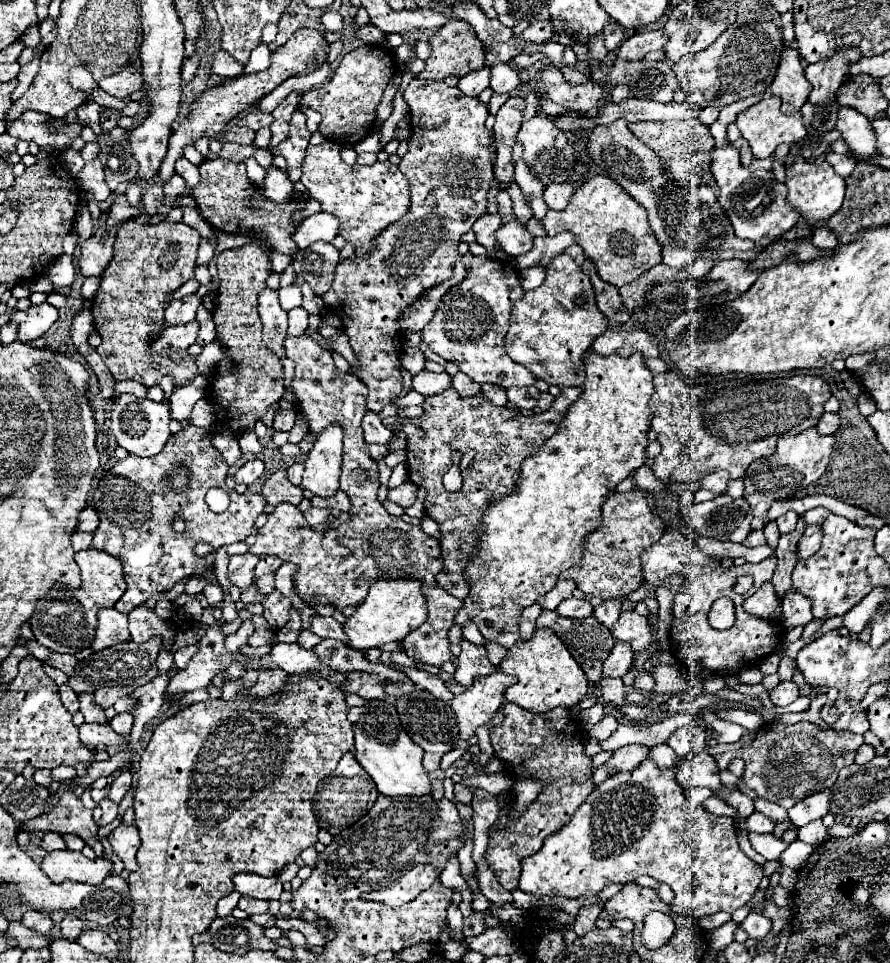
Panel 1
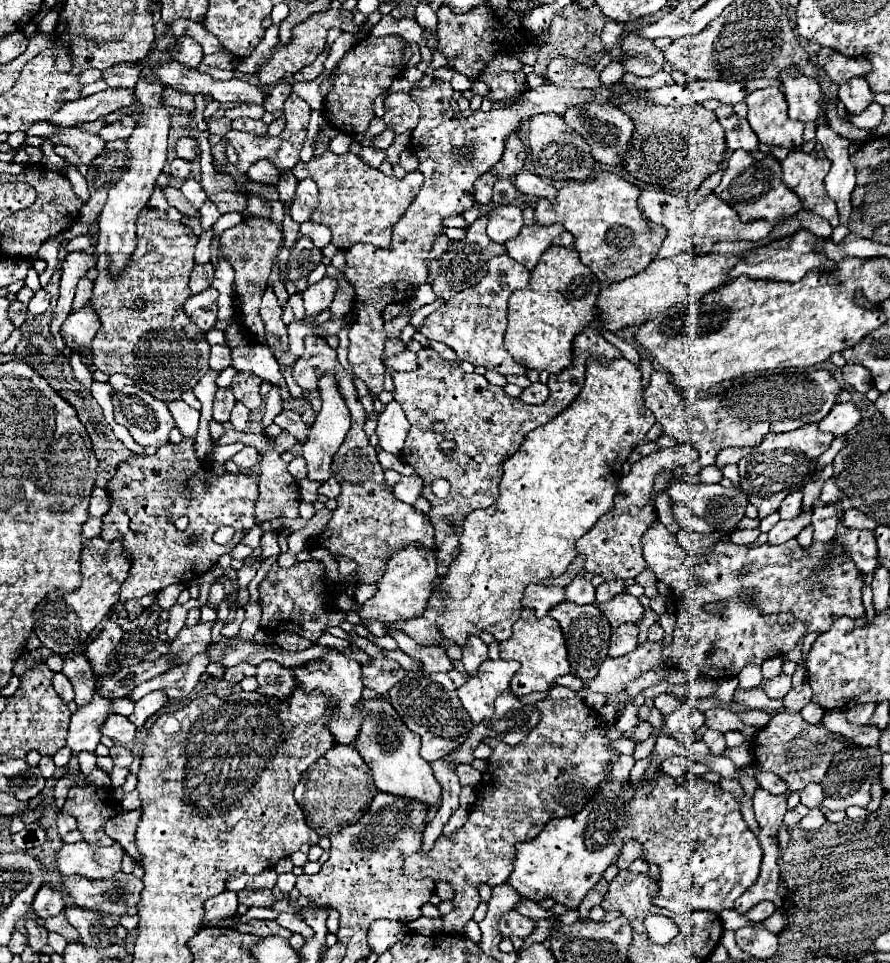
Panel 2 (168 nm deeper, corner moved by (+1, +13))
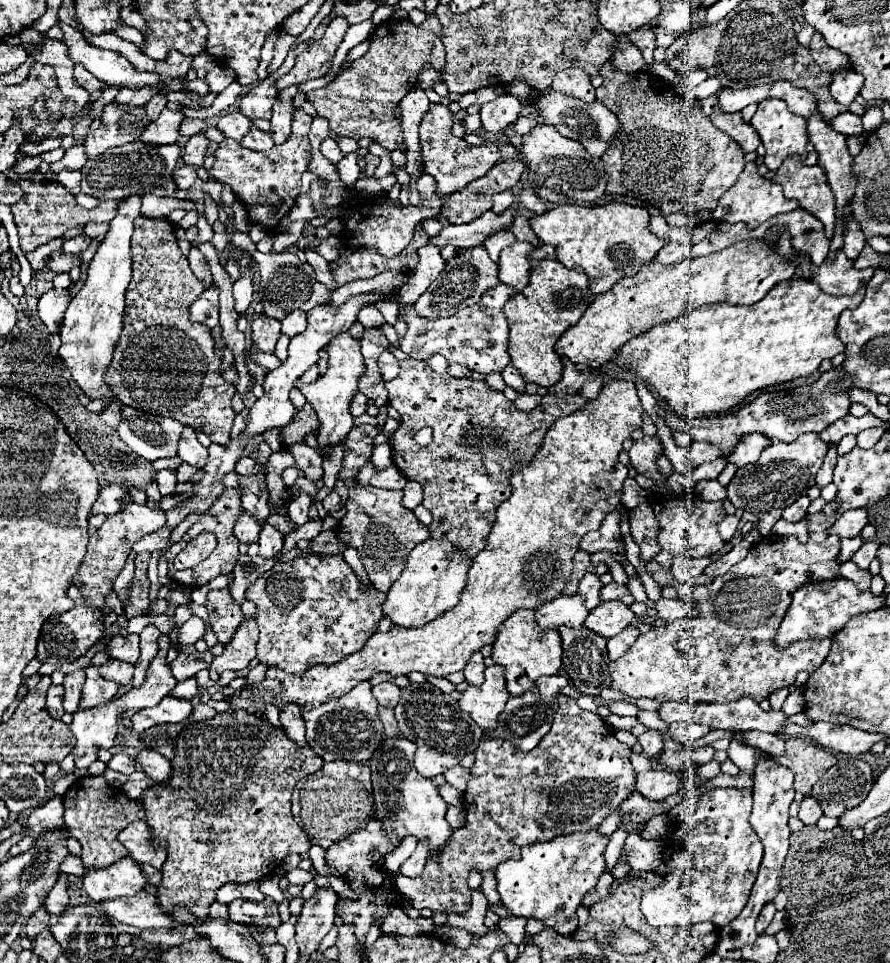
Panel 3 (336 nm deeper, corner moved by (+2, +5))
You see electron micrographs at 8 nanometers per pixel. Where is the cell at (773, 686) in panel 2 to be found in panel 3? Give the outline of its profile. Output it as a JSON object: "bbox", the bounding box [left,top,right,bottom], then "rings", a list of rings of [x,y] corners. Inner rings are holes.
{"bbox":[768,688,790,710],"rings":[[[778,688],[778,690],[774,690],[774,692],[768,696],[772,710],[780,710],[780,708],[782,708],[782,702],[786,700],[786,696],[788,696],[788,694],[790,694],[790,690],[788,690],[788,688]]]}

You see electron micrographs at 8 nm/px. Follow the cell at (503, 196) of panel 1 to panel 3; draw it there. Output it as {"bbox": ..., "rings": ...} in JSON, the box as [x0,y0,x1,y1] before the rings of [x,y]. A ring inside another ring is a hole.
{"bbox":[492,190,514,214],"rings":[[[506,190],[506,192],[498,192],[494,194],[494,206],[492,206],[492,212],[494,214],[502,214],[506,208],[510,208],[514,204],[514,192],[512,190]]]}

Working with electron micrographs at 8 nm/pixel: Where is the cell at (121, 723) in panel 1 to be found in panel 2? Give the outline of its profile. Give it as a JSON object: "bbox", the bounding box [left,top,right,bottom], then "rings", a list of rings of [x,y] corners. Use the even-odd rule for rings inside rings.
{"bbox":[129,692,169,726],"rings":[[[151,692],[151,694],[147,694],[145,698],[135,702],[135,712],[129,716],[129,720],[135,726],[143,726],[149,716],[153,716],[155,712],[159,712],[165,706],[167,700],[169,700],[169,696],[165,692]]]}

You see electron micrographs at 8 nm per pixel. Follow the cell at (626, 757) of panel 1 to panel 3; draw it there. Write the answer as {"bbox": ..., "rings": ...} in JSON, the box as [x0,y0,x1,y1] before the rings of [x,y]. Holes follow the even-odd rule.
{"bbox":[638,730,662,756],"rings":[[[646,730],[642,736],[638,736],[638,744],[648,756],[656,756],[662,752],[662,736],[658,730]]]}

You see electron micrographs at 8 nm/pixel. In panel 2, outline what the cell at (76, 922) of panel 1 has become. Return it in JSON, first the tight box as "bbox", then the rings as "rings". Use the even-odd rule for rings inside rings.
{"bbox":[43,912,79,942],"rings":[[[63,912],[57,914],[57,916],[47,918],[43,924],[45,924],[45,928],[47,928],[49,932],[57,932],[57,934],[61,934],[67,942],[77,942],[77,940],[79,940],[77,930],[67,922],[67,918],[65,918]]]}

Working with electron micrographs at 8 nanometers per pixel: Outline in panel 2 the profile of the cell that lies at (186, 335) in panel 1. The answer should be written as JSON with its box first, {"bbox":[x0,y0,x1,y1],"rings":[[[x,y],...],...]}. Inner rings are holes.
{"bbox":[185,288,217,332],"rings":[[[207,288],[203,294],[193,294],[187,302],[185,302],[185,312],[187,316],[203,330],[207,332],[215,322],[217,322],[217,290],[215,288]]]}

